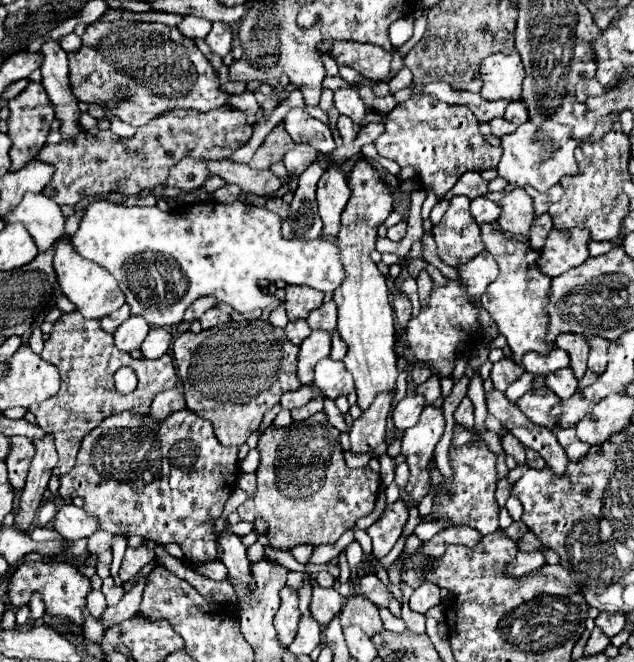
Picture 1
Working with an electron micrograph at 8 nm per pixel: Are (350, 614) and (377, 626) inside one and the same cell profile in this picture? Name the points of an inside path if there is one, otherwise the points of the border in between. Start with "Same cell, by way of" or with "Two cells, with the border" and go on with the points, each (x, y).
Same cell, by way of (364, 618)

